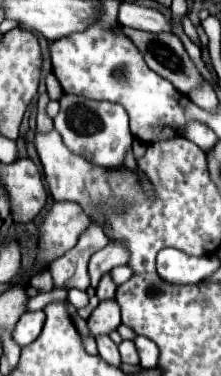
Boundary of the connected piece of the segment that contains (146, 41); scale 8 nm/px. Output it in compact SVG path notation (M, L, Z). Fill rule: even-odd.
M133 28L123 30L145 54L145 62L151 70L169 80L181 94L189 94L201 86L203 76L175 34L151 34Z

